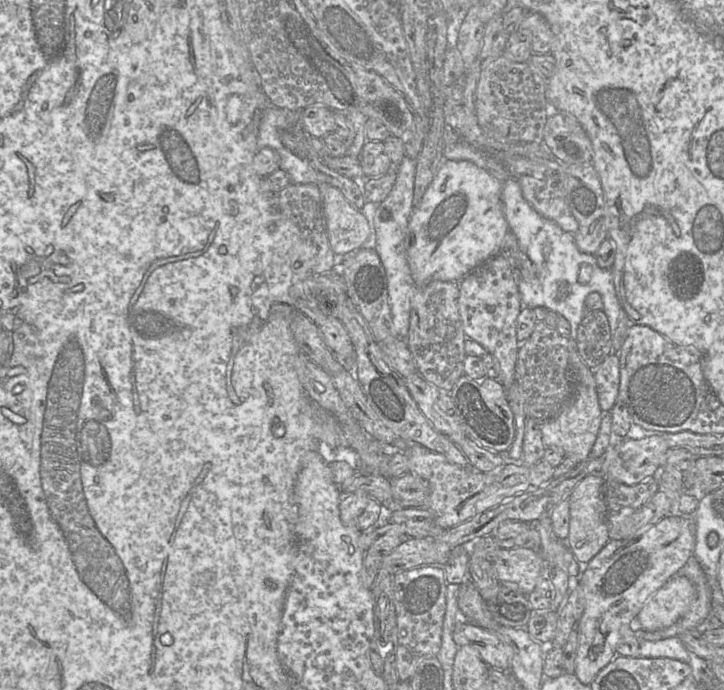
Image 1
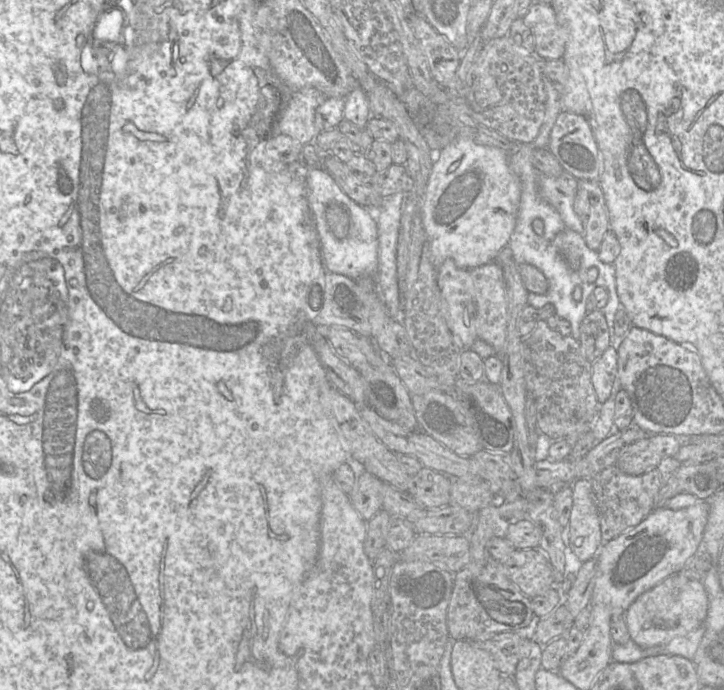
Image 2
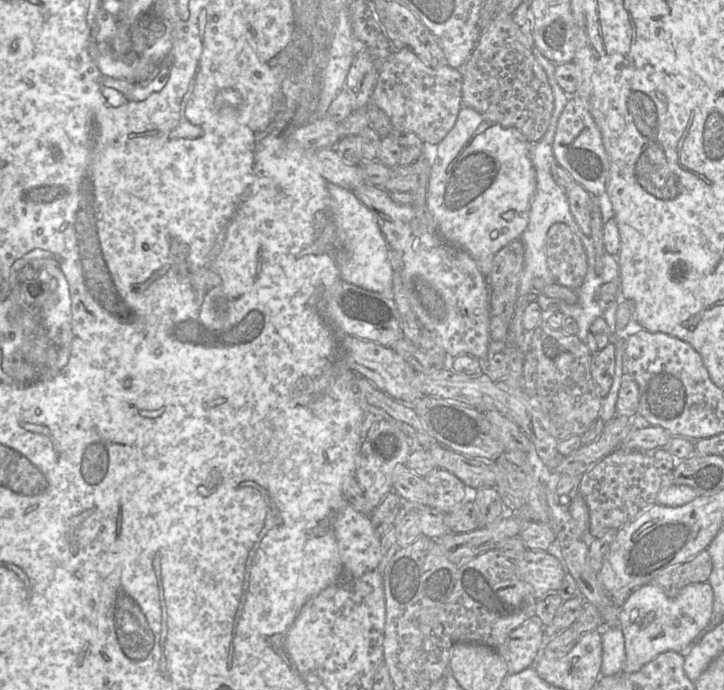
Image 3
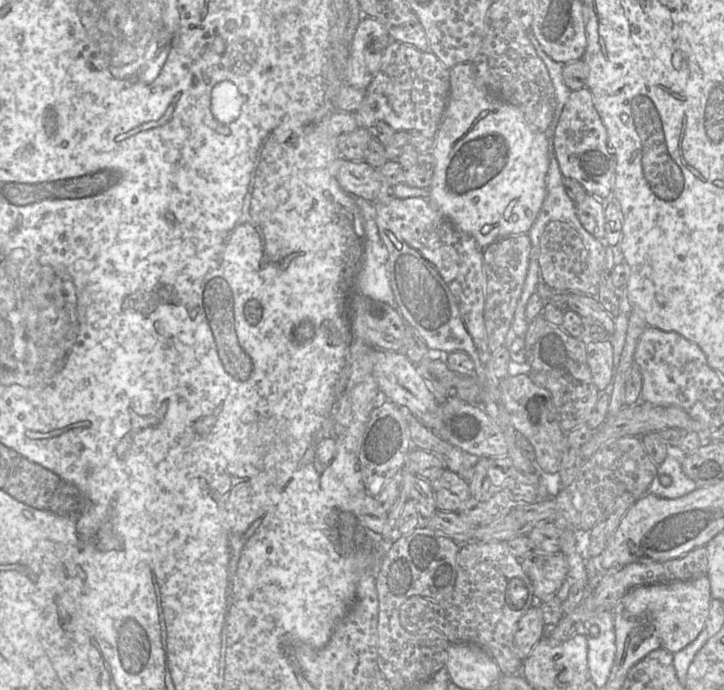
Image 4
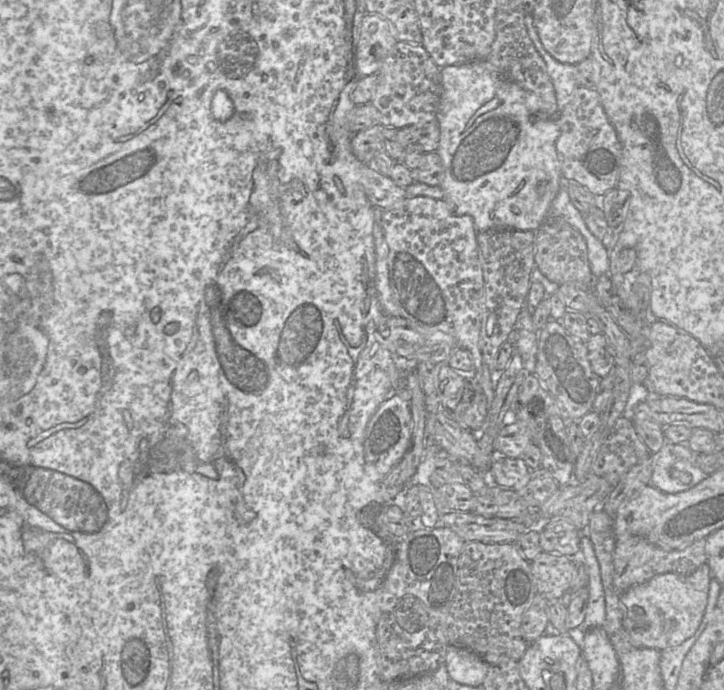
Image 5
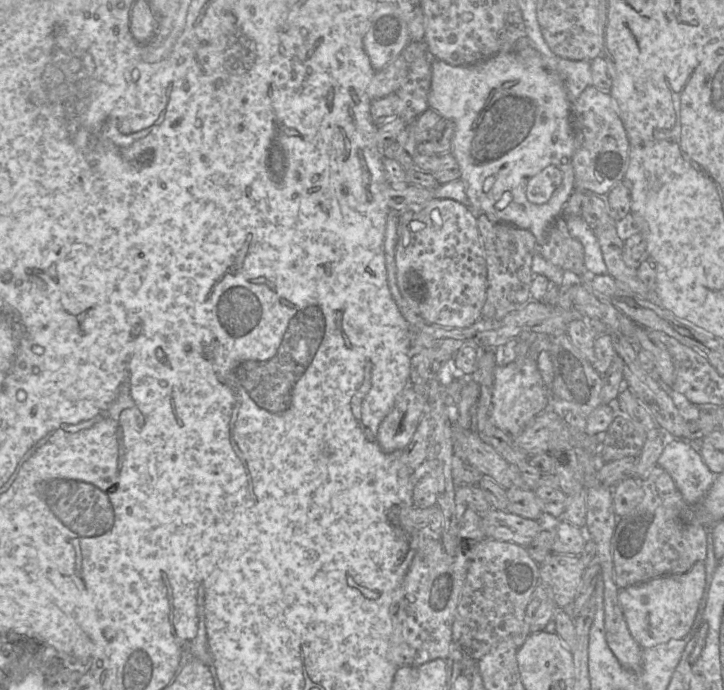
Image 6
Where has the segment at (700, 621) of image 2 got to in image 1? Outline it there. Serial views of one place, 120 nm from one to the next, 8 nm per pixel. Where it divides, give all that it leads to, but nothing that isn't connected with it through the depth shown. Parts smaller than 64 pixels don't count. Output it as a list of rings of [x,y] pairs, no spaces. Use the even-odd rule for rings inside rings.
[[[673,576],[643,606],[635,620],[639,629],[652,632],[679,621],[696,598],[696,589],[684,576]]]

